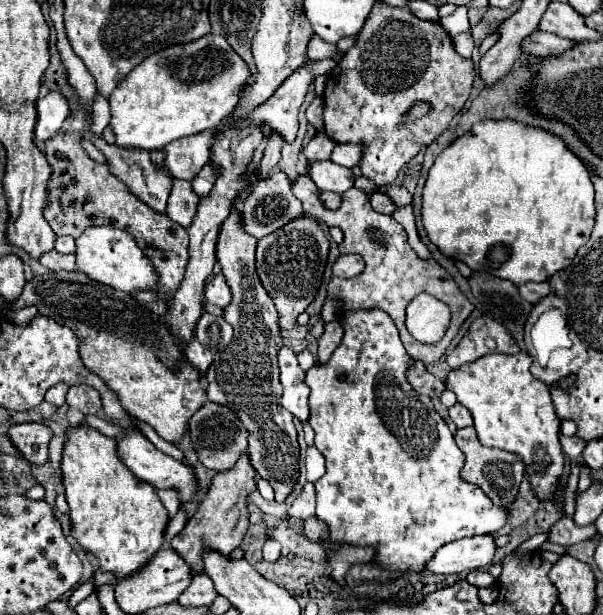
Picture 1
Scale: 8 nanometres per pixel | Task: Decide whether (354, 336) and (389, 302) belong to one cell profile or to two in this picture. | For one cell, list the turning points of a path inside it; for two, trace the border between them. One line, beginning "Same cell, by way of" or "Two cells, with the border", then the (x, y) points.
Two cells, with the border (341, 313), (382, 309), (395, 322), (401, 341), (409, 357), (412, 358)

